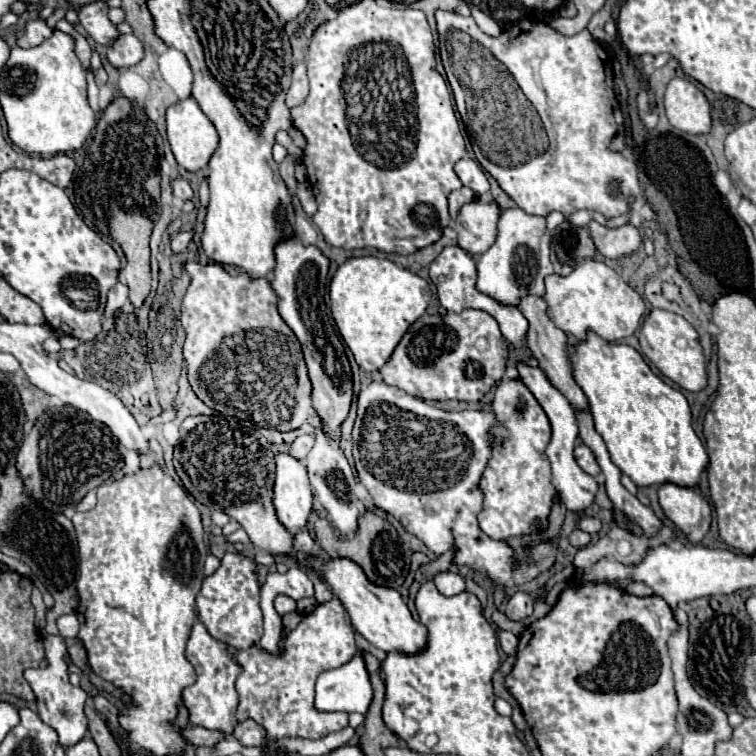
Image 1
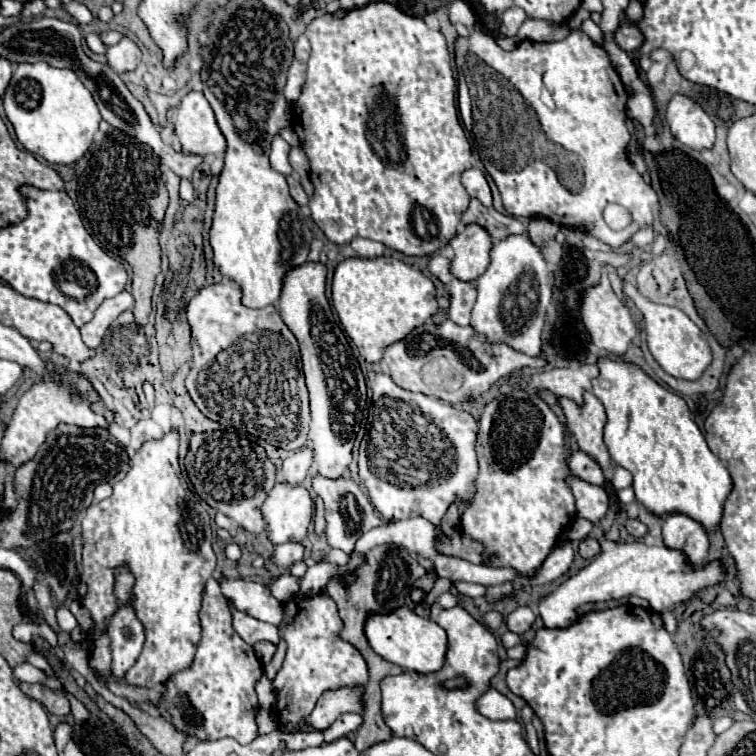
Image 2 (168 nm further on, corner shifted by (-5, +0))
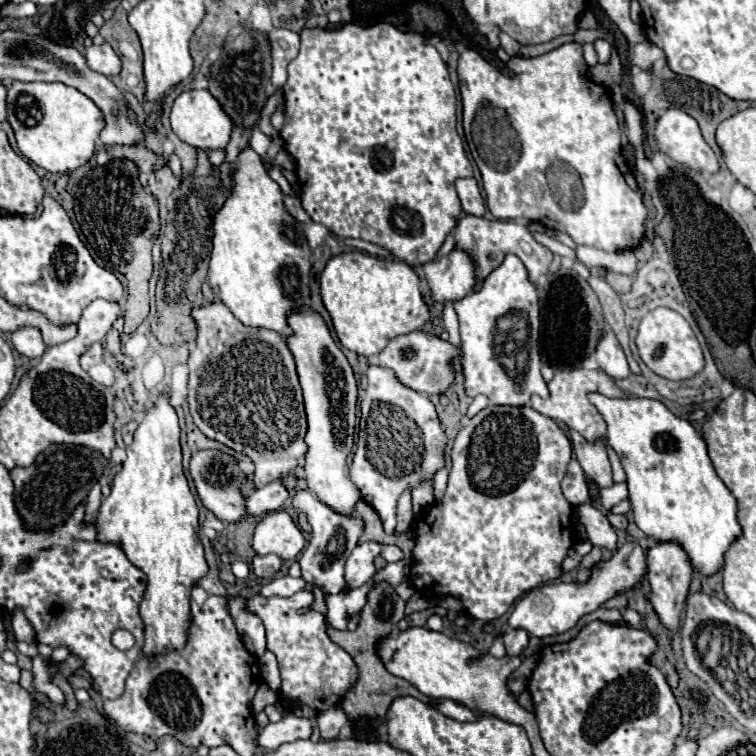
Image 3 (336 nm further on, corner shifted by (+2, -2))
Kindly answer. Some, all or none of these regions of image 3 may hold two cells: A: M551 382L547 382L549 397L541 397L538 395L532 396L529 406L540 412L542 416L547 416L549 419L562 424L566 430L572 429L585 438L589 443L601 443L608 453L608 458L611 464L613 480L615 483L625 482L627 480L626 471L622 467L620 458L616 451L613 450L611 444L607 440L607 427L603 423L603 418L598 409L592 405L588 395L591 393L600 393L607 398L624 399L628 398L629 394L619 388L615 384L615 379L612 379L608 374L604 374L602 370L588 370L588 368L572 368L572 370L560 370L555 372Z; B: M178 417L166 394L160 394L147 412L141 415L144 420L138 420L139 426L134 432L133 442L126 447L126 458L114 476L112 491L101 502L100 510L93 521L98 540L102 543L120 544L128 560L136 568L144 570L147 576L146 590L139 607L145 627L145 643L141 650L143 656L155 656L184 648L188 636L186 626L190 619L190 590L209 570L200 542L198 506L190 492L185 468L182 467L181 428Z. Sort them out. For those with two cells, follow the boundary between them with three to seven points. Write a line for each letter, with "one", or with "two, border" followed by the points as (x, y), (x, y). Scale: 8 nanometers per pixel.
A: one
B: one

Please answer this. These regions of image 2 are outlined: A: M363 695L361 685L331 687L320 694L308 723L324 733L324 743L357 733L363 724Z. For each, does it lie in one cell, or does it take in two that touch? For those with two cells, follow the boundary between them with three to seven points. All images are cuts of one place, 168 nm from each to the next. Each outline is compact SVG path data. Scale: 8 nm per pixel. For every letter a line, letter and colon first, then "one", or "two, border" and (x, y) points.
A: two, border (361, 714), (353, 712), (342, 713), (323, 732)

